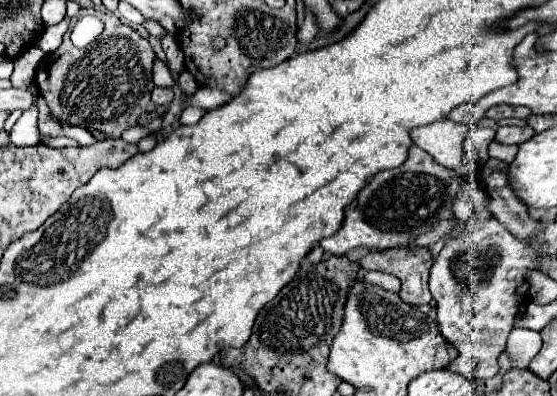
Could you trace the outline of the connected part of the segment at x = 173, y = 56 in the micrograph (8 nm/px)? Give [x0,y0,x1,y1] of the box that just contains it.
[161,34,183,74]

